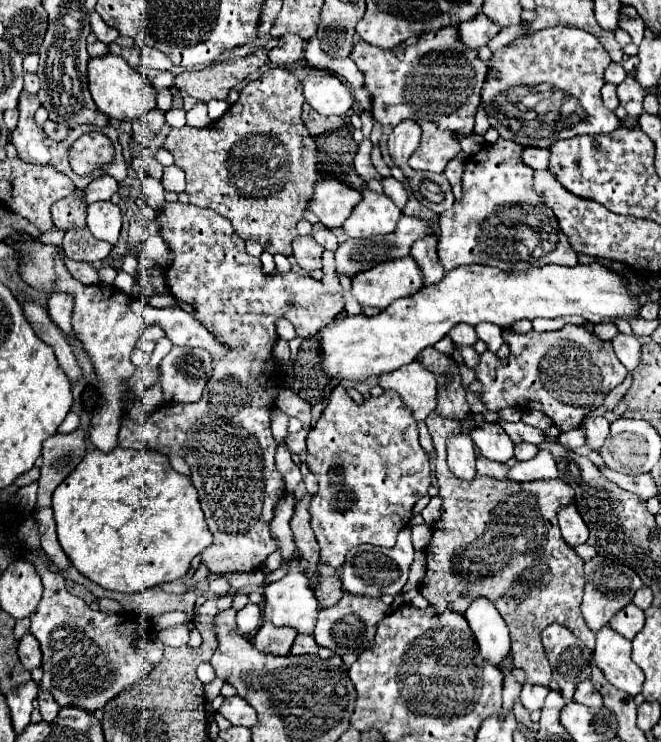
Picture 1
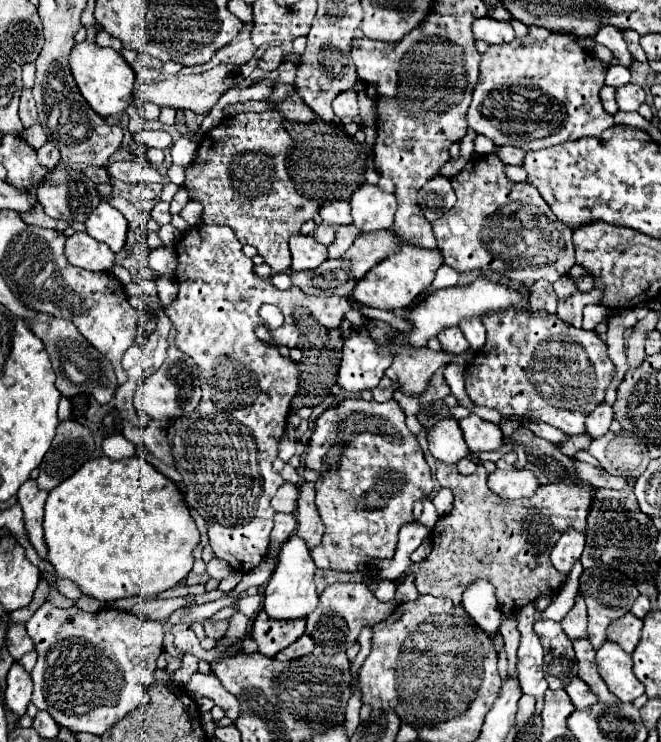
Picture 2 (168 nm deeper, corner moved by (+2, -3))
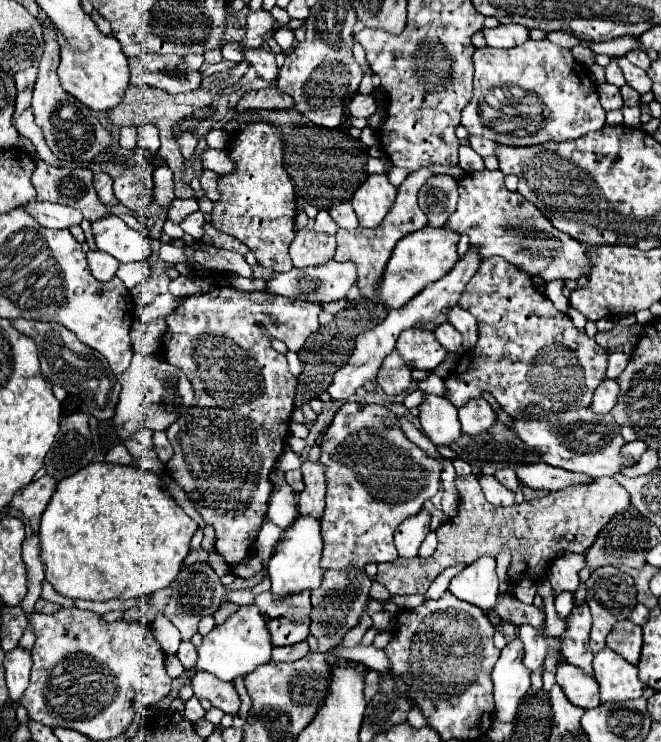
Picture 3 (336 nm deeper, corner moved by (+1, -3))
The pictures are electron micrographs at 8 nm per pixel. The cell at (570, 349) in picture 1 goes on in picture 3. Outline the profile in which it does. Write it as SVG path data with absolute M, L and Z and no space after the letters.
M487 258L465 286L459 298L459 306L475 316L479 326L479 340L473 350L463 354L453 374L445 378L447 400L453 406L459 408L469 398L479 398L483 390L487 390L509 416L517 416L517 412L531 402L537 402L541 408L553 412L591 406L595 388L605 380L609 358L607 350L597 346L597 342L583 330L577 330L571 318L559 312L551 300L533 286L527 272L507 264L503 258Z

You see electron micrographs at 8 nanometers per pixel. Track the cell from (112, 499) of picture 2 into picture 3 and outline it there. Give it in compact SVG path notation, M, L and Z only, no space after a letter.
M95 462L85 466L83 470L75 472L75 476L69 476L67 480L61 480L57 484L57 490L47 506L47 510L41 516L41 530L39 530L39 538L41 538L41 558L45 562L45 580L65 598L73 598L73 600L93 600L93 602L107 602L107 600L115 600L115 598L143 598L149 596L161 588L167 588L175 576L181 570L181 564L185 560L185 556L189 554L189 542L193 538L197 530L197 524L177 506L177 502L171 498L169 490L163 486L163 482L151 474L151 472L143 472L137 470L135 466L121 466L121 464L109 464L109 462Z

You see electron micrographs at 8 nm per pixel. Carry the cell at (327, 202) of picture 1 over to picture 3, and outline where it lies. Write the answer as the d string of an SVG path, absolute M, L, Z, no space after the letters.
M339 202L335 204L331 210L331 218L337 222L339 228L345 228L345 230L355 230L359 226L357 222L357 216L355 216L355 210L351 208L349 202Z

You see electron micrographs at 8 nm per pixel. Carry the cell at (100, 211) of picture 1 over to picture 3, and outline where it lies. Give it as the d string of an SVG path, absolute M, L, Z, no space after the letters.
M119 216L97 220L93 224L93 236L97 248L119 262L143 262L151 258L149 238L129 228Z

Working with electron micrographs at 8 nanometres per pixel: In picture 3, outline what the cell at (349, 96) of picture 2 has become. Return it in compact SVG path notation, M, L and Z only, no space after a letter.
M357 94L351 102L349 102L349 114L353 118L369 118L373 116L377 110L375 98L373 96L365 96L365 94Z

